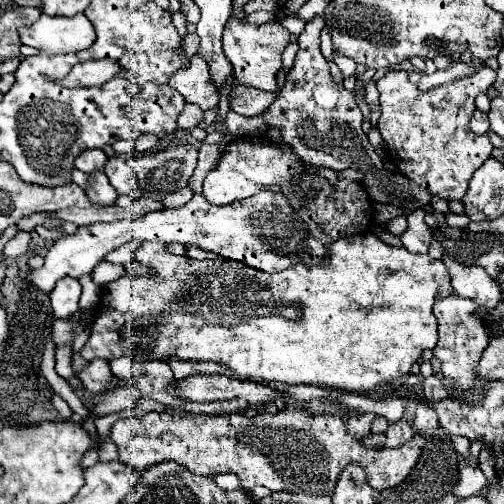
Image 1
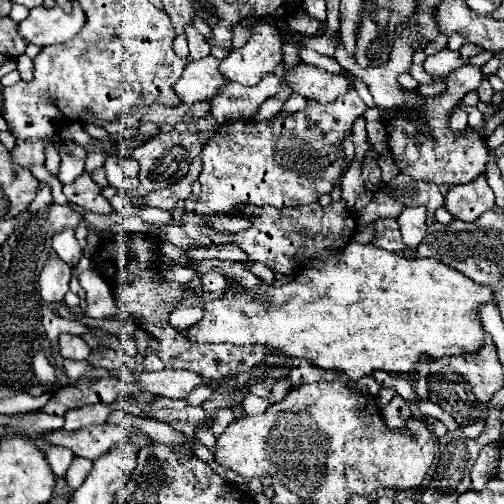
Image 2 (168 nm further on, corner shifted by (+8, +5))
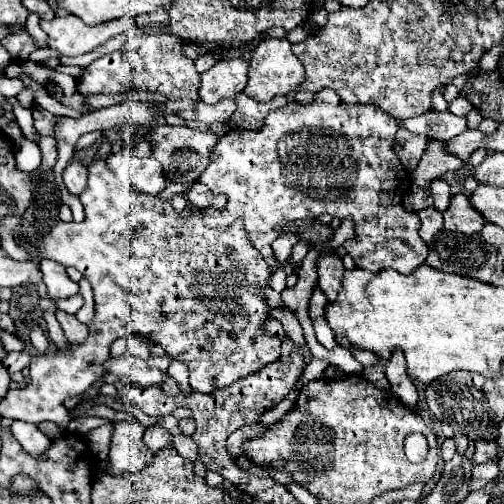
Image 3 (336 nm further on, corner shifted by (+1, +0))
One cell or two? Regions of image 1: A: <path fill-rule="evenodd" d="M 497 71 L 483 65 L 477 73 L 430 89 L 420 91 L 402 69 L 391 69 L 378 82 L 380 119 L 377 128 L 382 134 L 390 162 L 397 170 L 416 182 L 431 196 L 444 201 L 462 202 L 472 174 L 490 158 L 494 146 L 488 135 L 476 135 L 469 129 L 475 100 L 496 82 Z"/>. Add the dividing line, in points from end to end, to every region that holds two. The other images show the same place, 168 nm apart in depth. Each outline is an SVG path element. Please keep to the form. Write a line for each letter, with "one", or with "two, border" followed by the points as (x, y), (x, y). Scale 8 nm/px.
A: one

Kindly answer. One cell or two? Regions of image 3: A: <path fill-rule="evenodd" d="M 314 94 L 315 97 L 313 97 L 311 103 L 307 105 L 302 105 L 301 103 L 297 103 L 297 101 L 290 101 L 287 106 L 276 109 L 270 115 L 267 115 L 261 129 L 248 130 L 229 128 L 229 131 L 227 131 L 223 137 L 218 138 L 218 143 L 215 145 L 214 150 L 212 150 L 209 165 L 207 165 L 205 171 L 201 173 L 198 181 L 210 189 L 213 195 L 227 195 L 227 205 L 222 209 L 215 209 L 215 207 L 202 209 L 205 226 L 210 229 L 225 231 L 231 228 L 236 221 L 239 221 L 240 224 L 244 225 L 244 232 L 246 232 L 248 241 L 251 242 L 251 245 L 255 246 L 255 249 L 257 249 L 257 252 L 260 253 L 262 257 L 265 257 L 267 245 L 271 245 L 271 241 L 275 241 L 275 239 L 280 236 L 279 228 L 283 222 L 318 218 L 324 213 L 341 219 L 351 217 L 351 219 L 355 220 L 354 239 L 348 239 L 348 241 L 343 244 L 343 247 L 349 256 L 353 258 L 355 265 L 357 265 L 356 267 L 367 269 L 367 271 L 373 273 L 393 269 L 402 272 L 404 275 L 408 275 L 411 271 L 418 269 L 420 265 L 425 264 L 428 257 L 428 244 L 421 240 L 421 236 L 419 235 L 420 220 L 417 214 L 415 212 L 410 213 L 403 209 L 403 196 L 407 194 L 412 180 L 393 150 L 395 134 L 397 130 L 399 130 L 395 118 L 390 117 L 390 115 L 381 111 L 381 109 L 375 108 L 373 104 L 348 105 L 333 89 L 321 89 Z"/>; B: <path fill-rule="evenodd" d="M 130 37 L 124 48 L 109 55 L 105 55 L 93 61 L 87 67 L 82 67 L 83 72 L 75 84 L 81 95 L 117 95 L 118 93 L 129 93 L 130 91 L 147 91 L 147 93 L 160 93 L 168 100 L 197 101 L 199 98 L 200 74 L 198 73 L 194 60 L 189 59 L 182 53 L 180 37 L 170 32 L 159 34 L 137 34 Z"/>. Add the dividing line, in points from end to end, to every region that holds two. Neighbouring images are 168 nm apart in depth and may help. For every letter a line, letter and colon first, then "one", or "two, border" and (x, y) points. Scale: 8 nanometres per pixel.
A: one
B: one

